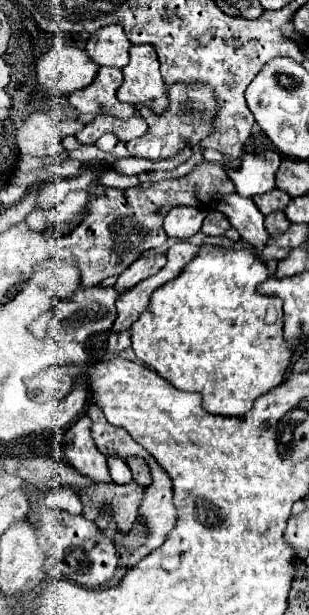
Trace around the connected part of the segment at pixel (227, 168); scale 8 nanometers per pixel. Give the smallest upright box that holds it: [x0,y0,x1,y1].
[204,150,282,198]

